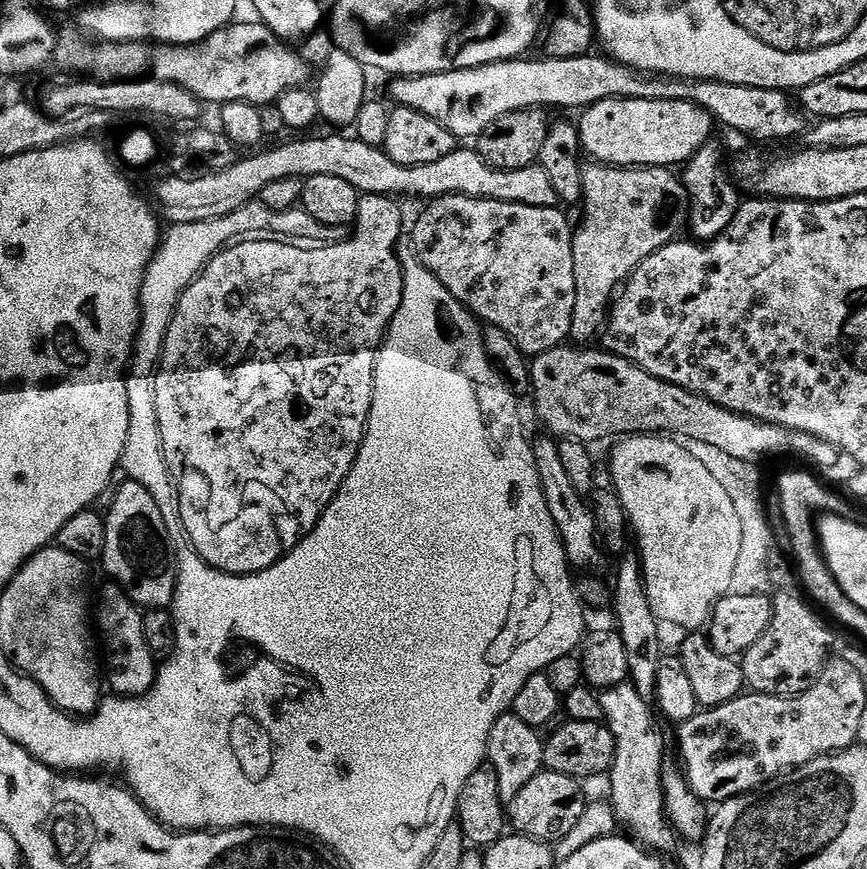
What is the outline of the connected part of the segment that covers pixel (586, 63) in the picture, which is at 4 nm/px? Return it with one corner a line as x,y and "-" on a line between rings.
589,54
574,58
521,58
519,60
503,60
487,64
481,68
463,68
453,72
439,72
425,76
401,76
393,79
392,96
395,103
402,108
418,110
418,114
426,114
426,118
434,118
450,134
457,138
472,136
478,138
498,118
523,108
580,108
587,110
593,104
603,100
645,100
646,102
690,102
712,115
717,125
725,124
752,140
792,140
795,136
803,137
806,132
806,116
795,103
788,101
789,93
778,88
751,88
738,86
728,82
713,80
683,80
673,81
667,77
654,77
644,72
636,72
624,64
609,58
607,55

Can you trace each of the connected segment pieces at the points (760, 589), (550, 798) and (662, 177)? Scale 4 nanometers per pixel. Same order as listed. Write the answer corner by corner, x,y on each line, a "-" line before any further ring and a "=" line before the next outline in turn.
686,434
671,435
672,442
686,450
690,458
697,459
702,466
714,475
718,482
725,487
726,494
737,511
738,520
742,524
742,545
738,550
737,565
731,579
730,594
734,596
765,595
770,584
770,558
774,550
774,534
766,516
764,504
764,482
755,461
738,459
724,453
713,445
687,437
=
541,770
538,775
530,780
522,788
518,794
518,798
511,801
510,804
510,824
512,824
517,833
521,836
529,836
535,840
543,840
545,842
557,842
566,838
566,834
574,829
584,814
586,807
586,799
580,793
581,781
575,776
567,776
566,774
558,774
557,772
550,772
=
595,162
587,163
582,170
582,208
584,208
584,220
580,224
580,231
574,232
572,236
572,249
574,250
574,280
575,280
575,302
574,317
571,318
571,334
570,338
576,344
588,344
590,340
596,339
603,333
607,327
608,314
611,311
611,305
617,292
627,283
629,277
634,275
642,266
642,262
646,262
646,258
650,258
658,250
662,250
667,244
673,243
677,239
676,236
680,231
685,231
688,223
688,189
685,181
675,176
675,171
667,168
615,168
612,165
598,164

